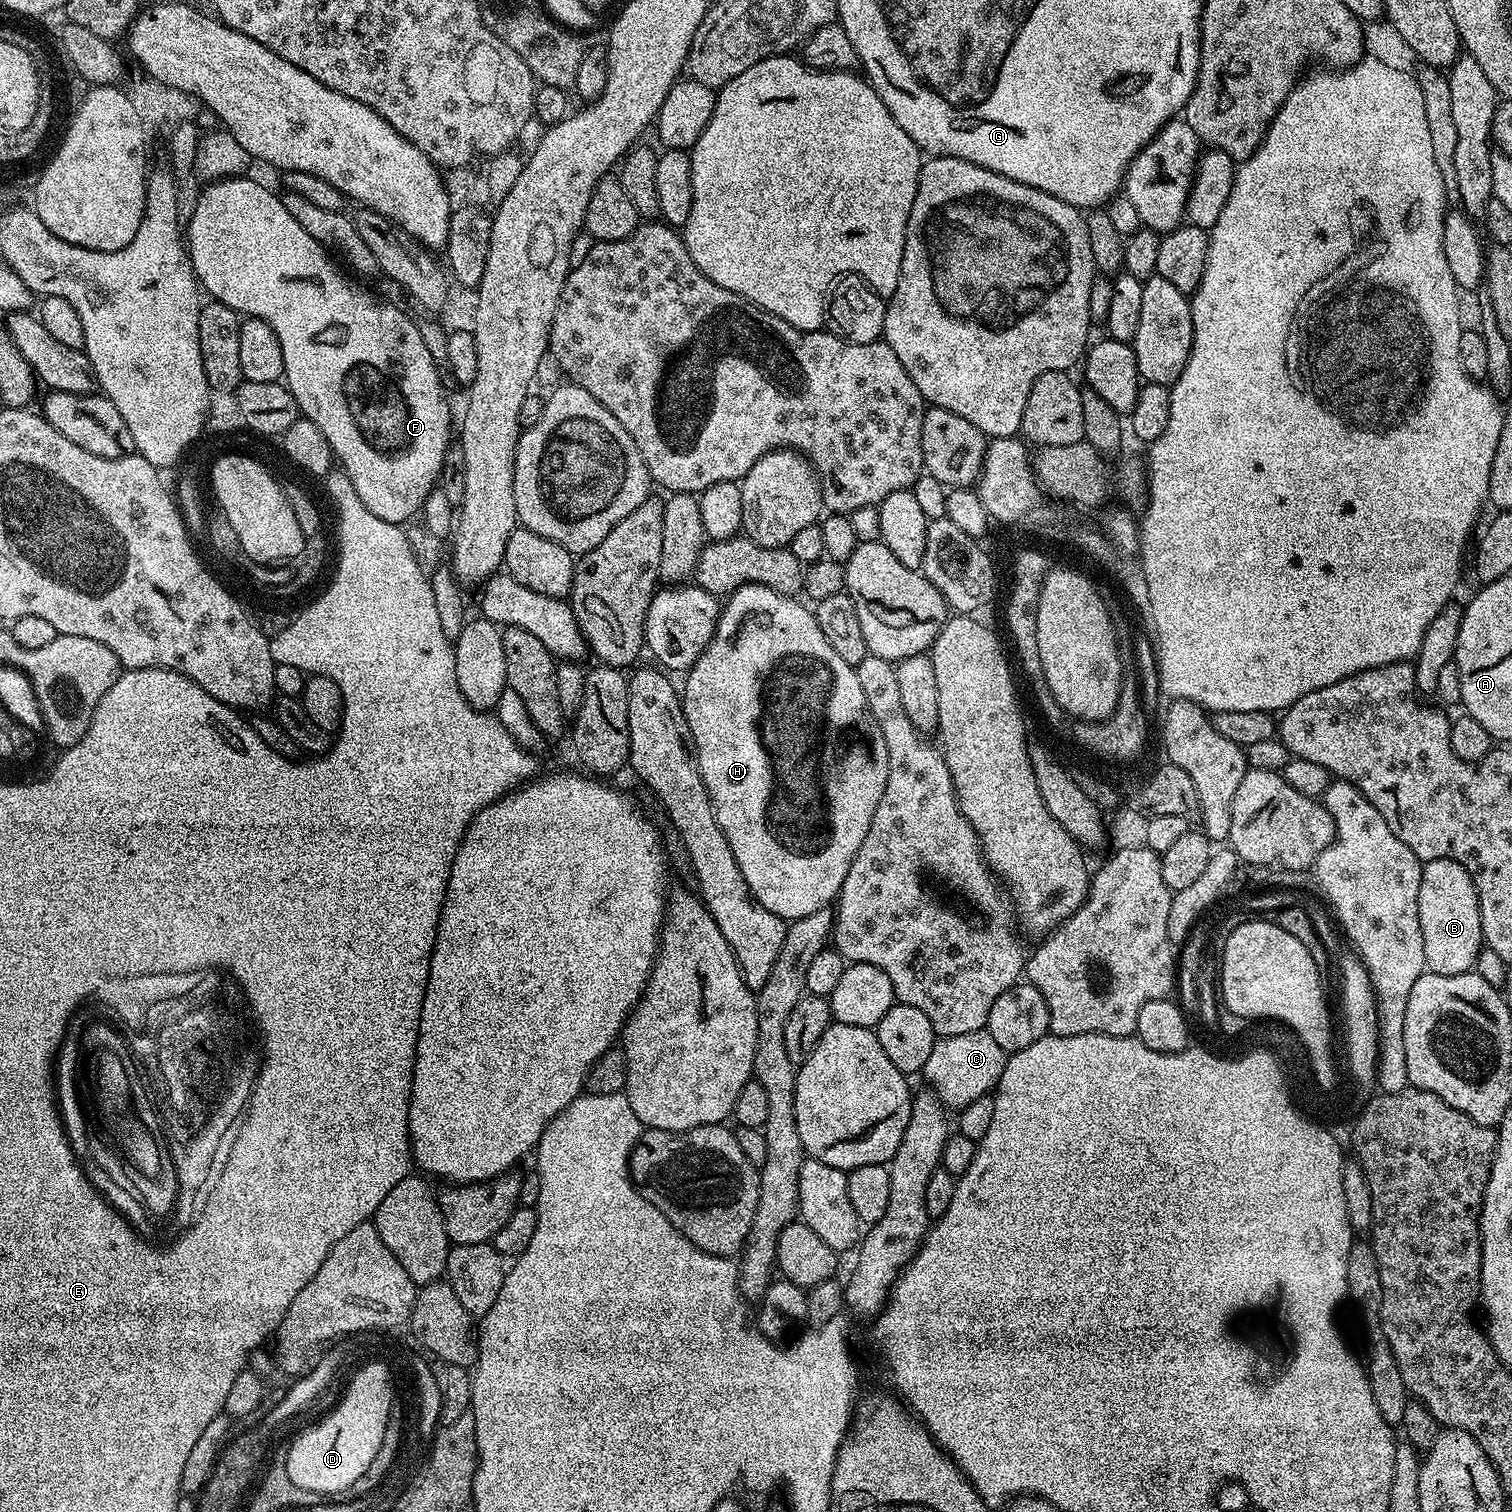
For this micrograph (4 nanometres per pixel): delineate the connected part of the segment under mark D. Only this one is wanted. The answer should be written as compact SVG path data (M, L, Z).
M365 1364L351 1373L351 1379L343 1389L344 1397L335 1401L334 1407L323 1418L317 1419L313 1426L305 1427L300 1437L288 1448L288 1457L283 1457L282 1463L289 1474L290 1480L304 1490L317 1494L324 1492L344 1492L360 1483L362 1474L374 1462L374 1454L378 1454L378 1446L382 1446L382 1438L390 1431L388 1419L392 1416L392 1392L394 1393L394 1376L388 1373L384 1364Z

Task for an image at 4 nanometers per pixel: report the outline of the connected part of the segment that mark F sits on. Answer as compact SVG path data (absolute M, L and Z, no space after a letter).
M234 176L216 180L201 190L192 217L186 220L186 247L196 279L215 303L230 306L241 317L265 320L278 334L284 380L303 419L314 422L326 434L333 457L354 482L366 510L386 522L403 525L423 509L427 496L437 487L436 479L448 456L448 439L454 436L452 412L444 397L446 389L439 384L437 362L426 350L415 319L359 288L328 249L298 226L279 195L248 179Z

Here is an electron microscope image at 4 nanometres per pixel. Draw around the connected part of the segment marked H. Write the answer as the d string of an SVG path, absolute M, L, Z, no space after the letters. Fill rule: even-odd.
M744 584L736 589L723 601L712 641L683 677L684 688L682 684L684 716L688 719L696 761L708 797L712 799L718 826L722 834L726 834L726 842L730 842L730 850L734 850L734 862L738 862L738 870L742 870L750 894L754 894L770 914L778 914L786 922L806 918L806 914L829 907L839 897L842 882L846 874L850 874L850 862L854 862L854 854L858 854L858 846L866 842L866 830L870 830L870 822L874 822L874 810L878 810L882 790L886 790L888 773L886 738L882 738L882 730L866 706L866 694L862 694L856 670L838 658L830 642L826 642L826 634L818 627L815 611L800 602L761 584Z

